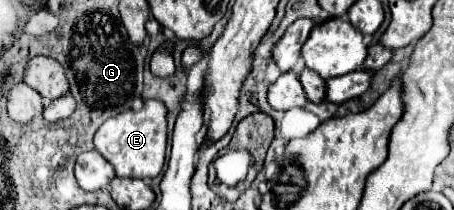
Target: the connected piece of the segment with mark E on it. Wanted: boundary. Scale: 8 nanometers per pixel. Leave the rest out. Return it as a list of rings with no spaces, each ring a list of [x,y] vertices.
[[[147,100],[139,112],[121,112],[95,132],[95,150],[113,164],[117,176],[123,178],[155,178],[161,174],[167,152],[167,108],[159,100]]]

